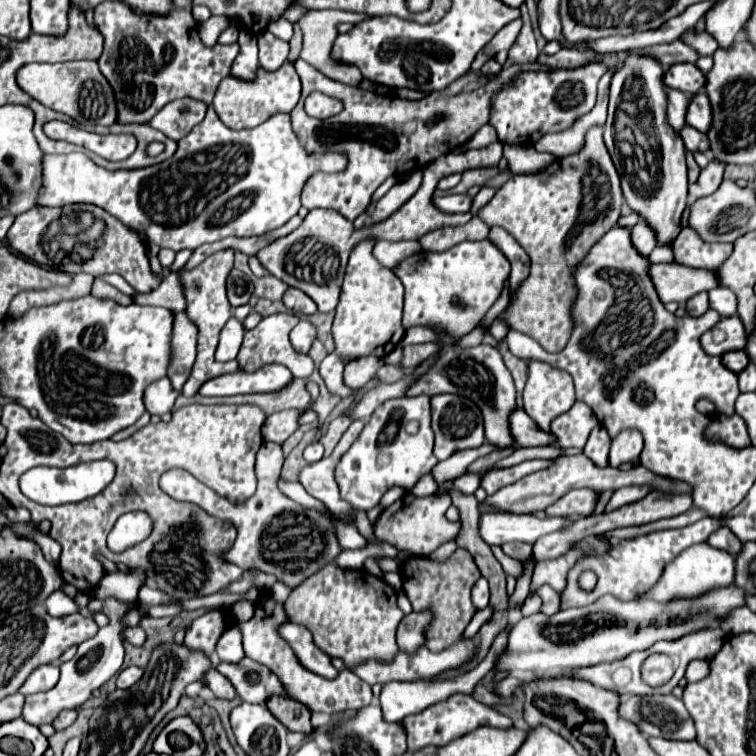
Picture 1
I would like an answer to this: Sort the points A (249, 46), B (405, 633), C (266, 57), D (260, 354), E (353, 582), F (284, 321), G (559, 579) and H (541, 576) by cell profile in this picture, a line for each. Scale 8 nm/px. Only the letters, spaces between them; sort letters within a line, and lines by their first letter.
A
B
C
D F
E
G H

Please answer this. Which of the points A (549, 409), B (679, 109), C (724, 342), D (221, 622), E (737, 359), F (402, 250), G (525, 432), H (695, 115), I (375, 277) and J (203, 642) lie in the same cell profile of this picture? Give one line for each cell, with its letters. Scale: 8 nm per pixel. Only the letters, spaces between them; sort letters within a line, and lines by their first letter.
A
B
C
D J
E
F
G
H
I

